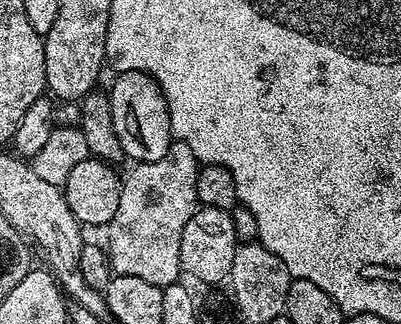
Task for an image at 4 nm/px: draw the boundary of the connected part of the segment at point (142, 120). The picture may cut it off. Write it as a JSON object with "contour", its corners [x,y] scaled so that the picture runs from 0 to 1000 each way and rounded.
{"contour":[[[312,219],[284,241],[289,250],[272,272],[282,395],[292,401],[292,429],[307,457],[309,488],[329,500],[401,491],[421,466],[429,441],[421,330],[401,269],[367,225]]]}

